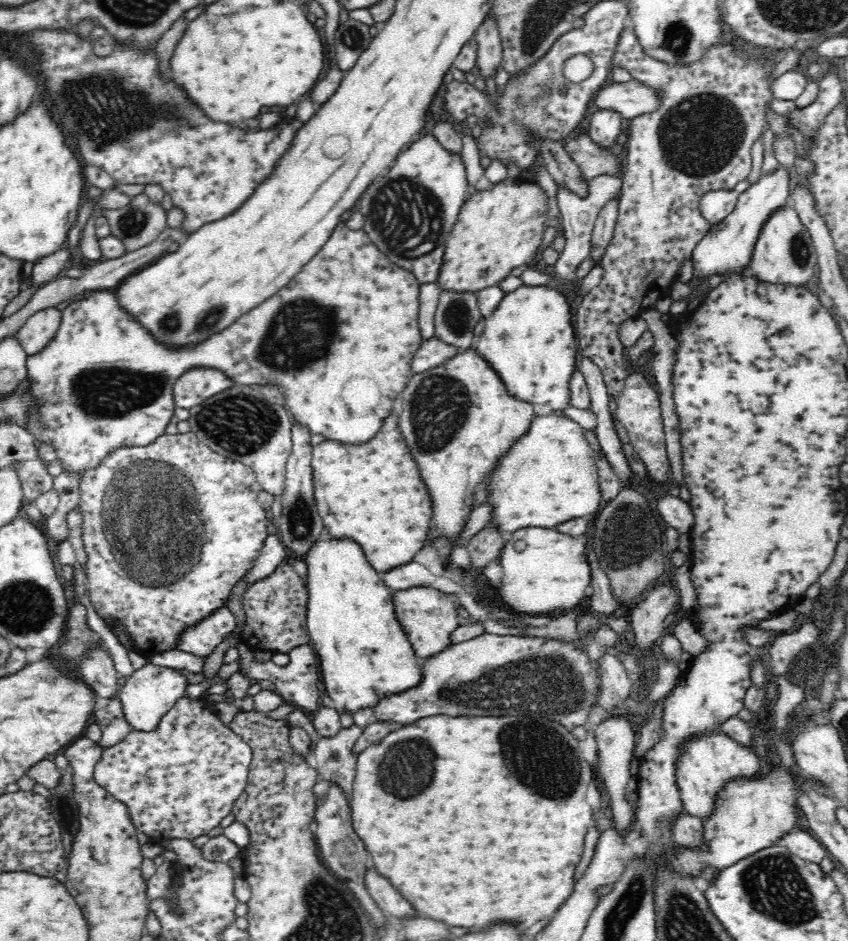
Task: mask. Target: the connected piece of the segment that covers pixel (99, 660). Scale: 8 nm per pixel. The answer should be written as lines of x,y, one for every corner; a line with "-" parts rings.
106,650
91,651
88,657
82,659
80,666
81,680
100,704
119,693
122,678

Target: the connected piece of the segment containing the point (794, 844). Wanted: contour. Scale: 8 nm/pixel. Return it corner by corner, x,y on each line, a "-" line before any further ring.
791,828
785,832
778,840
793,855
799,856
800,859
820,864
822,858
826,856
826,847
809,831

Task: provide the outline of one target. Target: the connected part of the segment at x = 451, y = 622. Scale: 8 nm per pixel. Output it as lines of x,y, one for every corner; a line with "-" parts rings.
413,587
392,594
397,620
405,629
416,657
432,658
452,643
452,631
459,625
457,603
451,596
434,588

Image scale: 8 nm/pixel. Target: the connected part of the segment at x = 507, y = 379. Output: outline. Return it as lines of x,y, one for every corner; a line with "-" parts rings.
522,285
506,293
491,315
485,319
485,328
476,342
474,350
484,358
490,368
500,376
505,391
514,399
528,404
544,404
550,410
563,411
570,406
570,378
576,367
575,328
571,323
570,304
567,298
556,290
555,285

